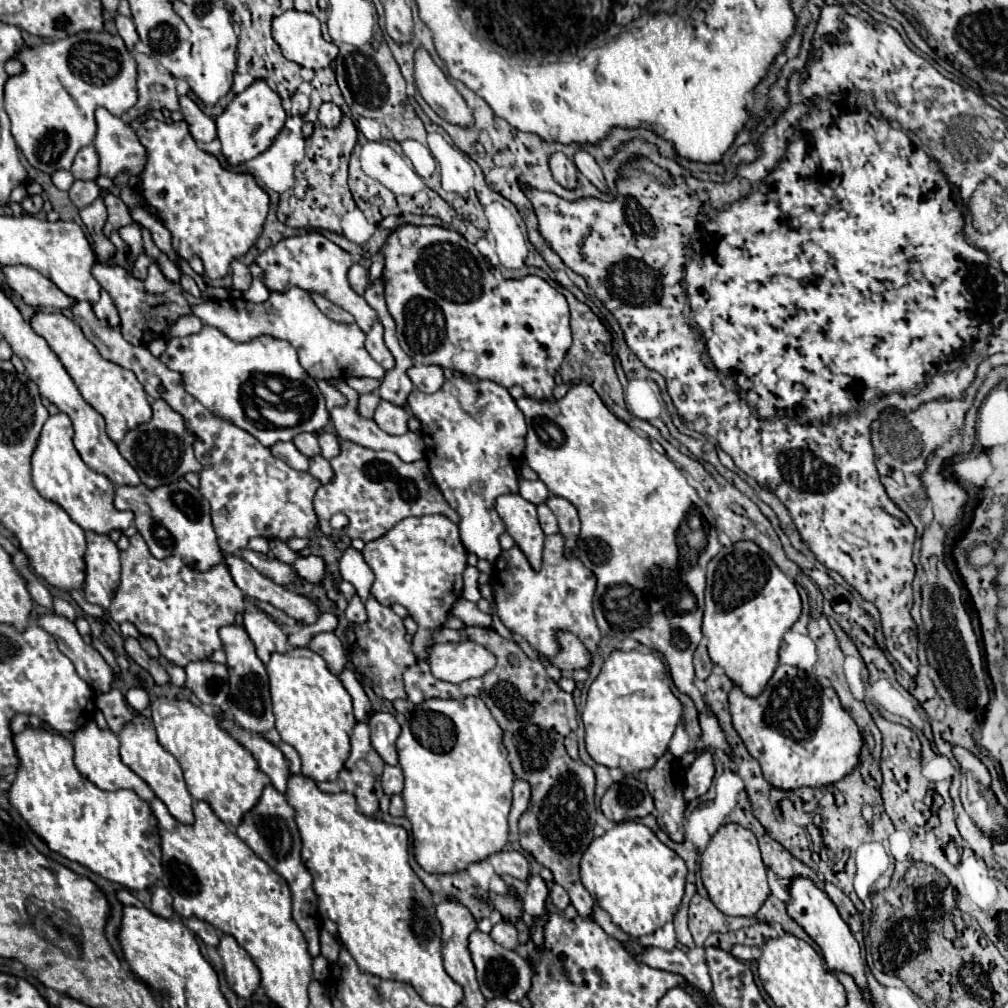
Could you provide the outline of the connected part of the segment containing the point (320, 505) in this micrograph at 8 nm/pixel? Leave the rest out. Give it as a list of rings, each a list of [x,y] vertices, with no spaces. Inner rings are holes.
[[[342,441],[342,453],[330,461],[334,469],[332,483],[326,483],[318,489],[314,497],[314,511],[320,519],[320,529],[324,535],[342,537],[346,533],[350,539],[374,541],[392,529],[404,517],[422,517],[444,513],[454,523],[460,521],[460,515],[444,499],[442,491],[434,485],[434,479],[428,471],[428,461],[418,459],[416,463],[404,463],[396,453],[390,451],[372,451],[352,441]],[[334,513],[344,513],[348,525],[344,529],[332,529],[330,517]]]

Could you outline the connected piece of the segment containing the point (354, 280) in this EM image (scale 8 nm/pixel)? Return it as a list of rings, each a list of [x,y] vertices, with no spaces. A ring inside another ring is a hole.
[[[354,263],[354,265],[350,267],[350,271],[348,271],[348,281],[350,281],[352,289],[354,289],[358,295],[364,295],[364,289],[366,289],[366,285],[368,285],[368,271],[366,271],[362,265]]]

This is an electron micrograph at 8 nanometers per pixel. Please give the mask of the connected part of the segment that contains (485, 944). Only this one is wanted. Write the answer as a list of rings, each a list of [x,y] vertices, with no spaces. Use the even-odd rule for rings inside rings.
[[[472,931],[472,935],[468,937],[468,949],[470,949],[470,955],[472,955],[472,961],[474,961],[474,967],[476,967],[476,977],[478,977],[478,983],[480,983],[480,989],[482,989],[482,995],[486,999],[496,999],[496,997],[506,997],[510,1001],[520,1001],[526,997],[528,989],[530,989],[530,979],[532,979],[532,973],[530,973],[530,965],[524,957],[520,957],[516,951],[512,949],[506,949],[506,947],[500,947],[498,943],[494,943],[490,939],[488,933],[482,933],[482,931]]]

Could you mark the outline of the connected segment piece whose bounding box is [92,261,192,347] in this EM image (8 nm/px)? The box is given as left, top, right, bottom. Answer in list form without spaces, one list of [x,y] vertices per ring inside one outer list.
[[[94,263],[92,275],[96,281],[110,293],[114,299],[118,313],[120,313],[120,327],[122,327],[122,337],[130,341],[132,345],[142,345],[148,347],[154,339],[166,339],[170,335],[172,325],[182,317],[190,315],[190,305],[184,299],[184,291],[180,283],[172,283],[164,277],[160,271],[158,263],[150,263],[148,267],[148,277],[146,279],[136,279],[130,271],[126,271],[120,265],[110,265],[110,263]]]

